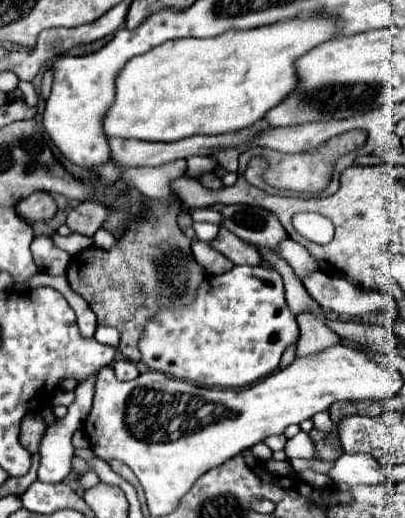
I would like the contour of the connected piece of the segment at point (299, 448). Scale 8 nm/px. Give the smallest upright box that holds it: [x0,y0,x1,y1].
[285,431,315,459]

